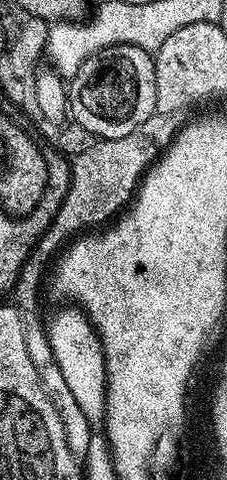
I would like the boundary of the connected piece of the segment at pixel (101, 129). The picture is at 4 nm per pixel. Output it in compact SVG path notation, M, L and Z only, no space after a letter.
M115 44L86 58L82 66L78 66L78 74L67 81L67 86L71 119L77 120L92 138L122 138L122 134L130 134L134 126L142 126L142 122L156 111L156 61L153 53L129 44Z

